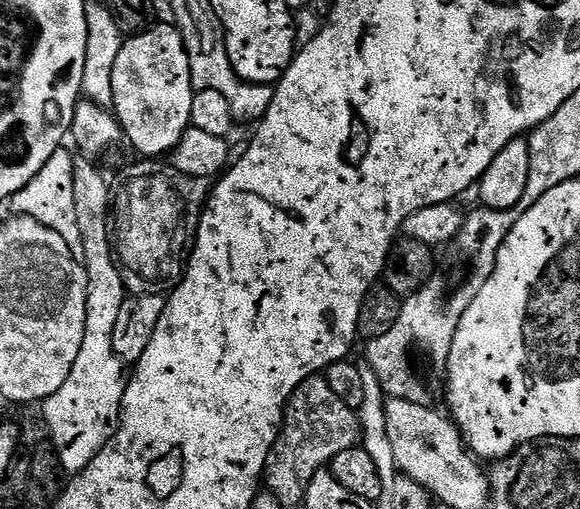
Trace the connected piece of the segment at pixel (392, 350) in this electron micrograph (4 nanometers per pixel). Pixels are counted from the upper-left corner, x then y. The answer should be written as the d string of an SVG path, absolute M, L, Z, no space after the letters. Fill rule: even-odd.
M478 207L466 215L463 228L454 239L460 262L471 268L465 278L465 284L470 290L457 290L454 294L443 294L434 288L422 288L412 293L409 302L402 303L401 319L399 323L385 332L381 337L370 339L366 345L369 362L388 397L405 397L411 403L430 403L429 392L419 380L415 370L411 367L411 352L415 346L421 348L425 344L427 351L433 353L433 360L441 366L448 363L449 354L453 348L454 336L457 334L458 324L466 314L467 308L474 302L474 293L486 286L487 280L494 274L498 253L505 243L507 236L516 226L520 211L518 209L497 210Z

